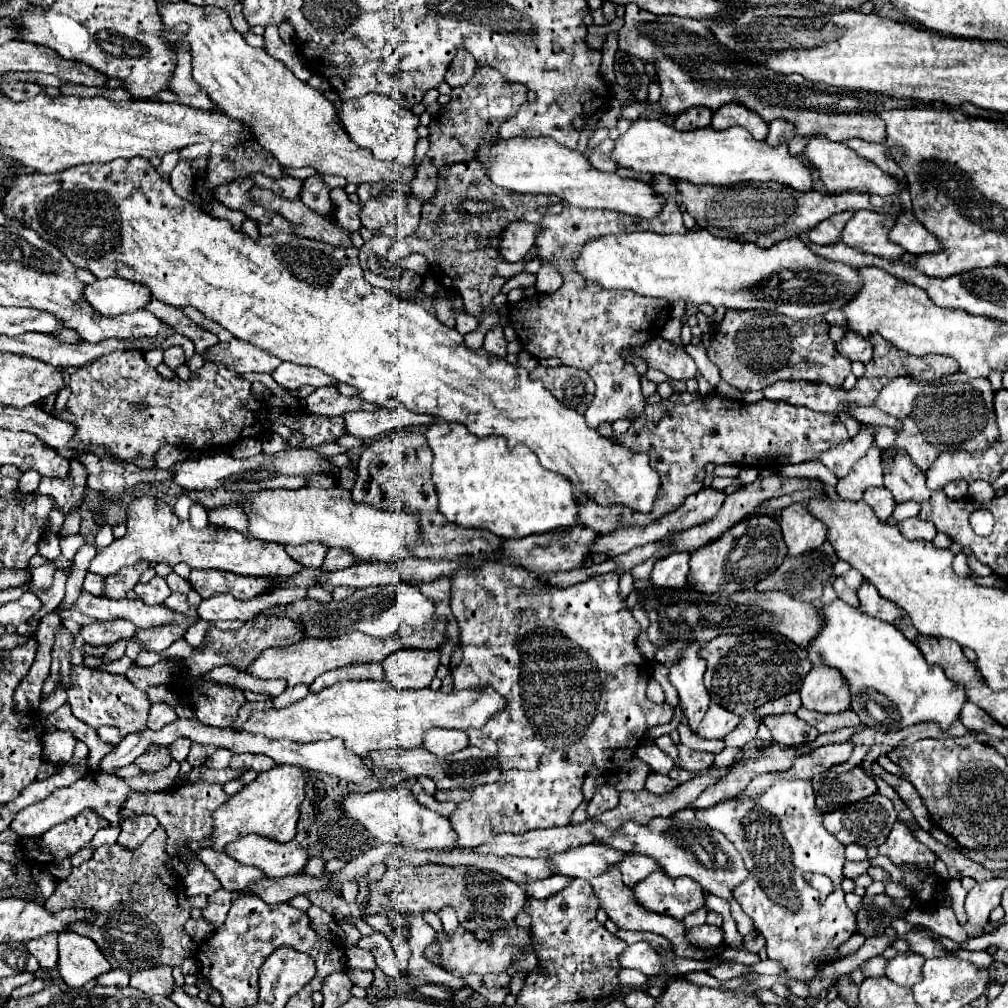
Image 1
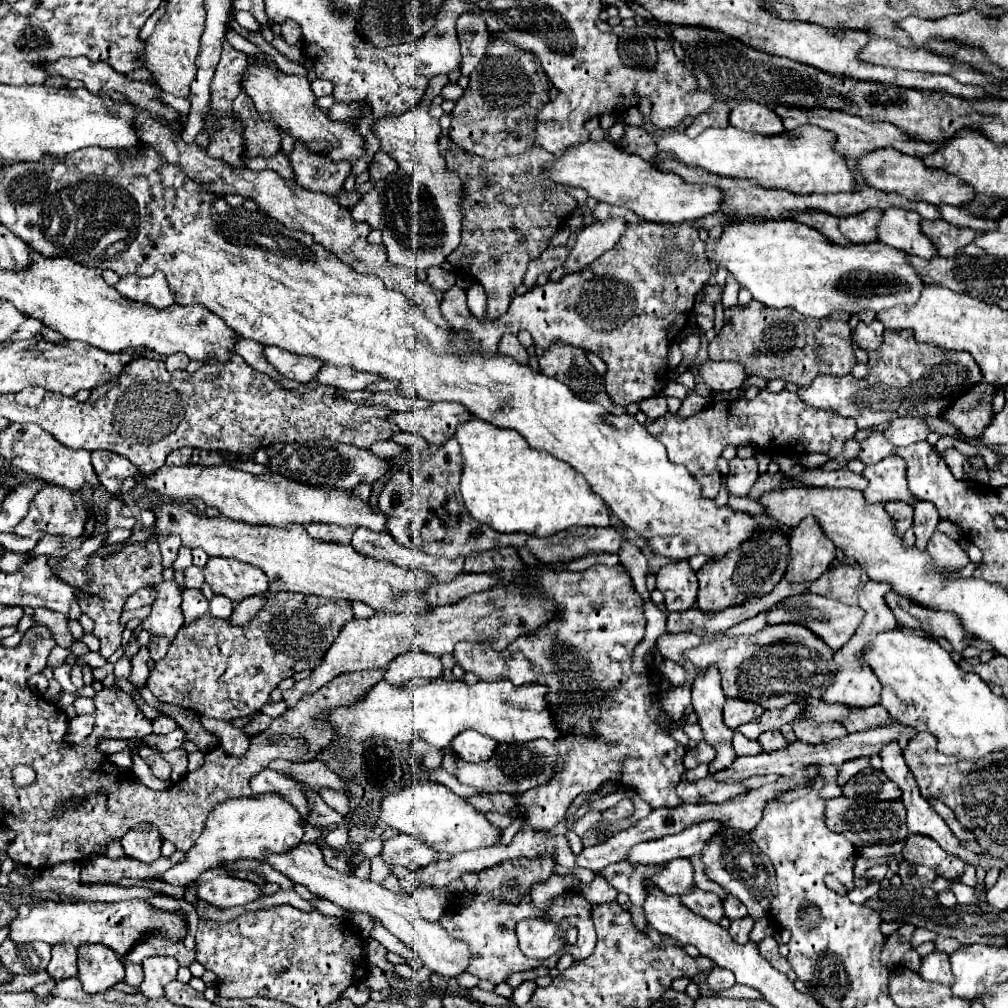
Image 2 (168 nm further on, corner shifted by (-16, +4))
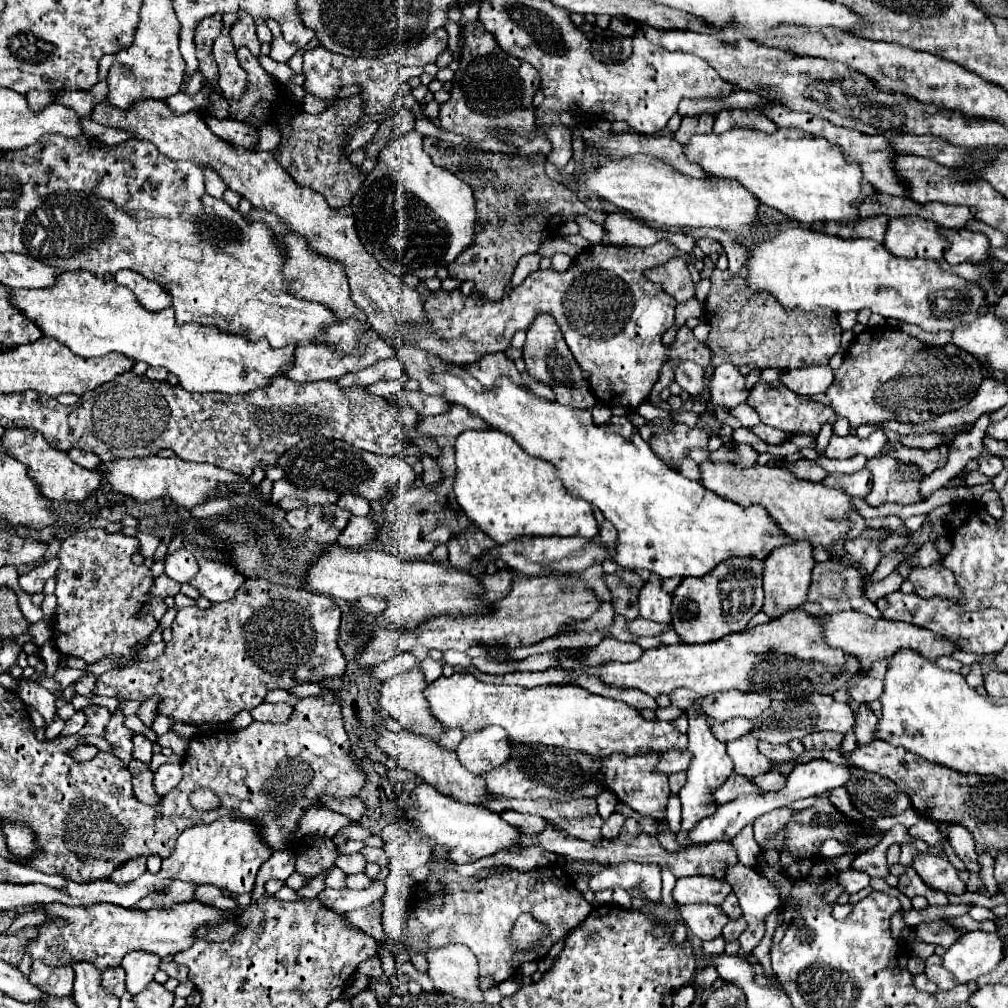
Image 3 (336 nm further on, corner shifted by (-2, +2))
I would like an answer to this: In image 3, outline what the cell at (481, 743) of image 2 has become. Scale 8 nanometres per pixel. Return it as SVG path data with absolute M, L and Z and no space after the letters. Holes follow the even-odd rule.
M486 726L468 734L456 748L460 764L472 774L492 770L510 756L510 740L498 726Z

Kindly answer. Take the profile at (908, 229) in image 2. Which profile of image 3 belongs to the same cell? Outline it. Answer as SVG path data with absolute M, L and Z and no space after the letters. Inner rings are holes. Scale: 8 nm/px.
M898 216L888 220L884 246L902 258L926 258L930 262L942 260L946 242L938 238L938 226L916 216Z

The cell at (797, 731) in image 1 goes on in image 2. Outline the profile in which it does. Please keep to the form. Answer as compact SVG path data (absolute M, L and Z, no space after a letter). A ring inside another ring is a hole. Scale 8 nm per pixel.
M800 720L794 722L794 732L798 736L800 742L806 744L822 744L840 736L846 736L846 728L838 722L828 722L828 724L820 724L820 726L812 726L808 720Z

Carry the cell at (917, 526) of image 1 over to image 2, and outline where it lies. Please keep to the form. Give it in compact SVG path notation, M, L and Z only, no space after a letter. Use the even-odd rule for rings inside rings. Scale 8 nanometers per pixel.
M936 532L928 542L928 554L932 556L932 564L936 568L964 568L970 558L968 554L946 534Z

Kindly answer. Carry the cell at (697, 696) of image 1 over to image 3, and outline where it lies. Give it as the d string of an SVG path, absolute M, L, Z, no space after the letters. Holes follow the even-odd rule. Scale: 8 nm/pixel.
M694 704L694 706L686 708L686 716L690 722L688 750L694 754L694 758L688 768L688 780L682 786L682 790L678 792L680 800L682 800L682 830L676 836L676 840L684 846L690 844L690 842L686 842L686 830L690 830L690 826L694 826L694 822L698 822L698 818L706 818L706 814L710 814L710 810L716 810L714 802L710 802L710 790L714 790L714 786L720 786L722 782L726 782L726 778L732 774L732 768L734 768L730 756L726 754L726 744L722 744L710 730L704 708L700 704Z

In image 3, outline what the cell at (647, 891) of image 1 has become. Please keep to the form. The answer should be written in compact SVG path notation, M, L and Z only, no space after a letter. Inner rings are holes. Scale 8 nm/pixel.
M688 904L680 906L680 916L688 926L690 934L700 940L712 940L722 934L722 928L728 922L728 916L712 904Z

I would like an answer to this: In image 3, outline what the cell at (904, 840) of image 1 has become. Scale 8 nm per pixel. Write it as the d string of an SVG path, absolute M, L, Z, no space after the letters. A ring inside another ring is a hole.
M918 854L918 858L914 858L912 862L912 868L934 890L952 892L952 894L966 892L966 884L958 878L958 870L942 856Z

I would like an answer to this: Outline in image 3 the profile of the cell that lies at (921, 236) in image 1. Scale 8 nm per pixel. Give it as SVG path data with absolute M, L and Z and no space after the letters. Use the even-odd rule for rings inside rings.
M940 228L940 234L942 234L942 238L948 240L948 250L944 252L944 260L948 264L982 262L988 258L990 242L982 232Z

